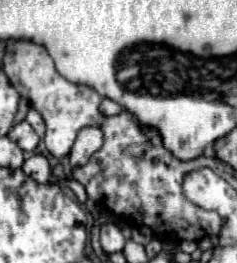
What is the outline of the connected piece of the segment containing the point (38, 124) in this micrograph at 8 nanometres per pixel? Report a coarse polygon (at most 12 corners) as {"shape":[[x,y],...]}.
{"shape":[[34,108],[28,110],[26,122],[44,136],[44,120]]}

